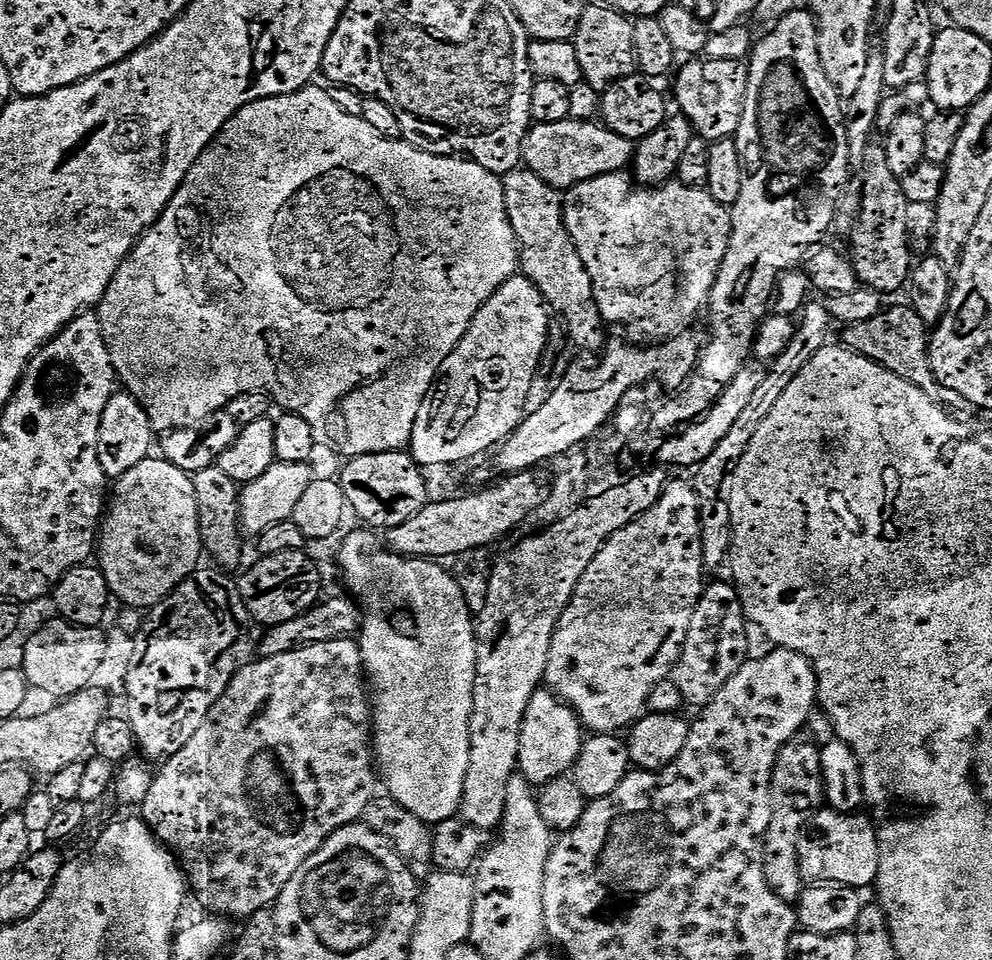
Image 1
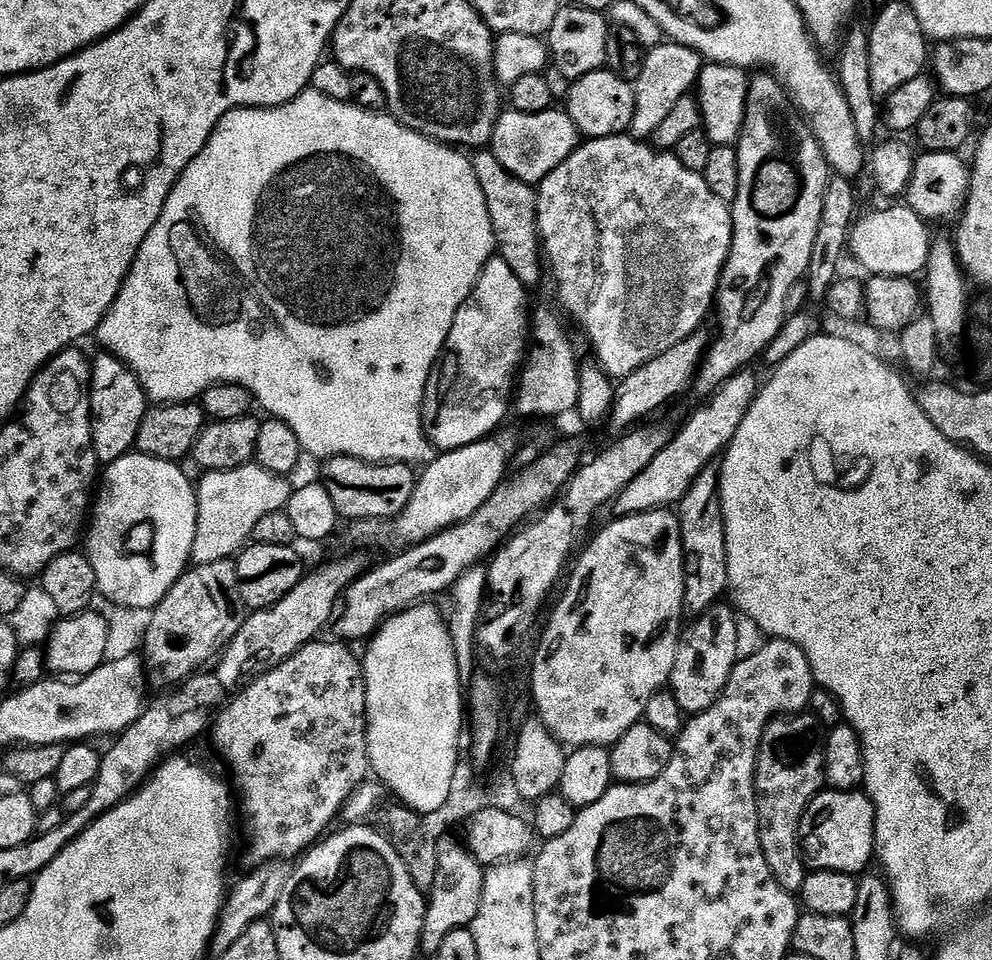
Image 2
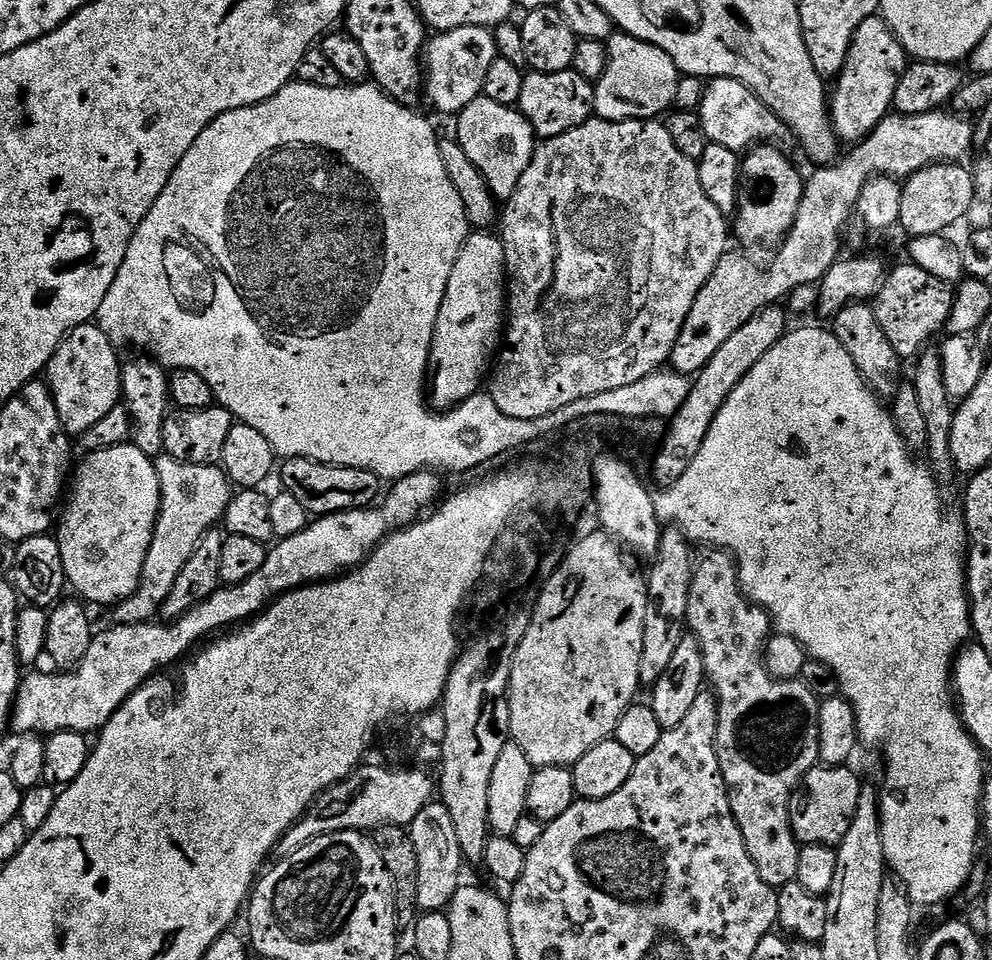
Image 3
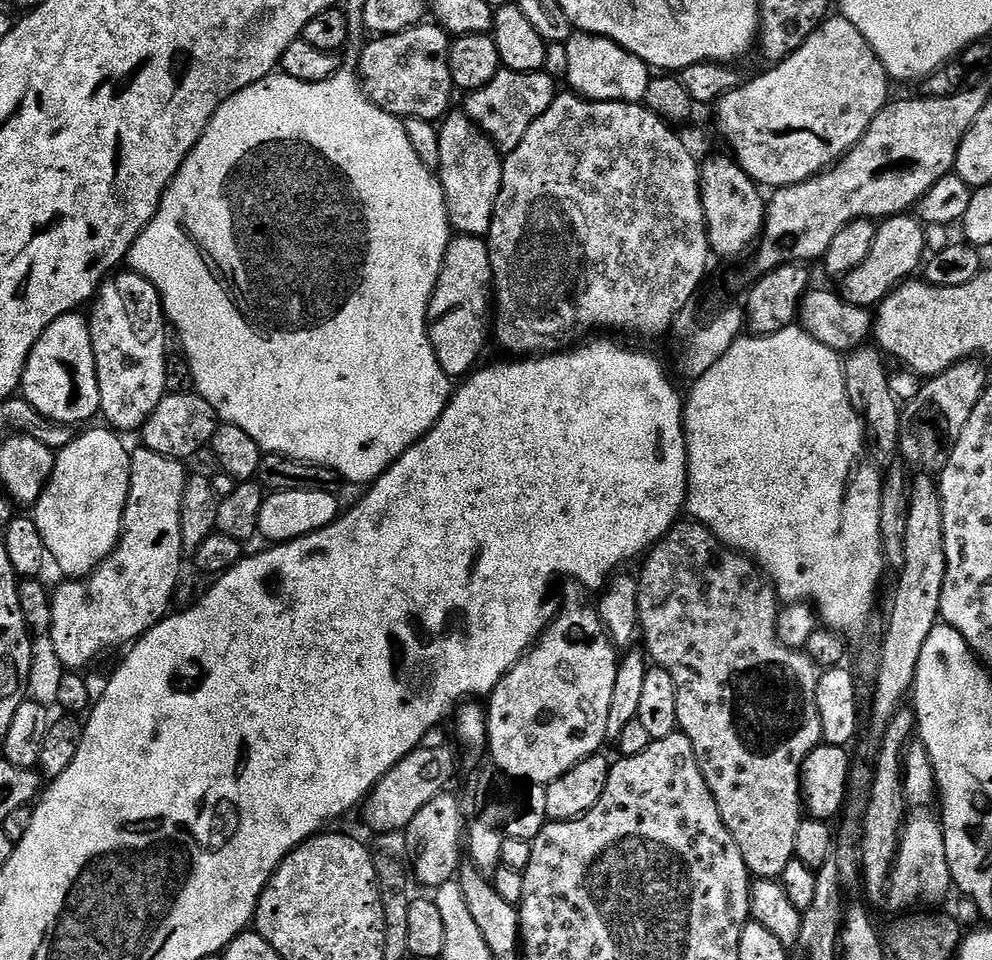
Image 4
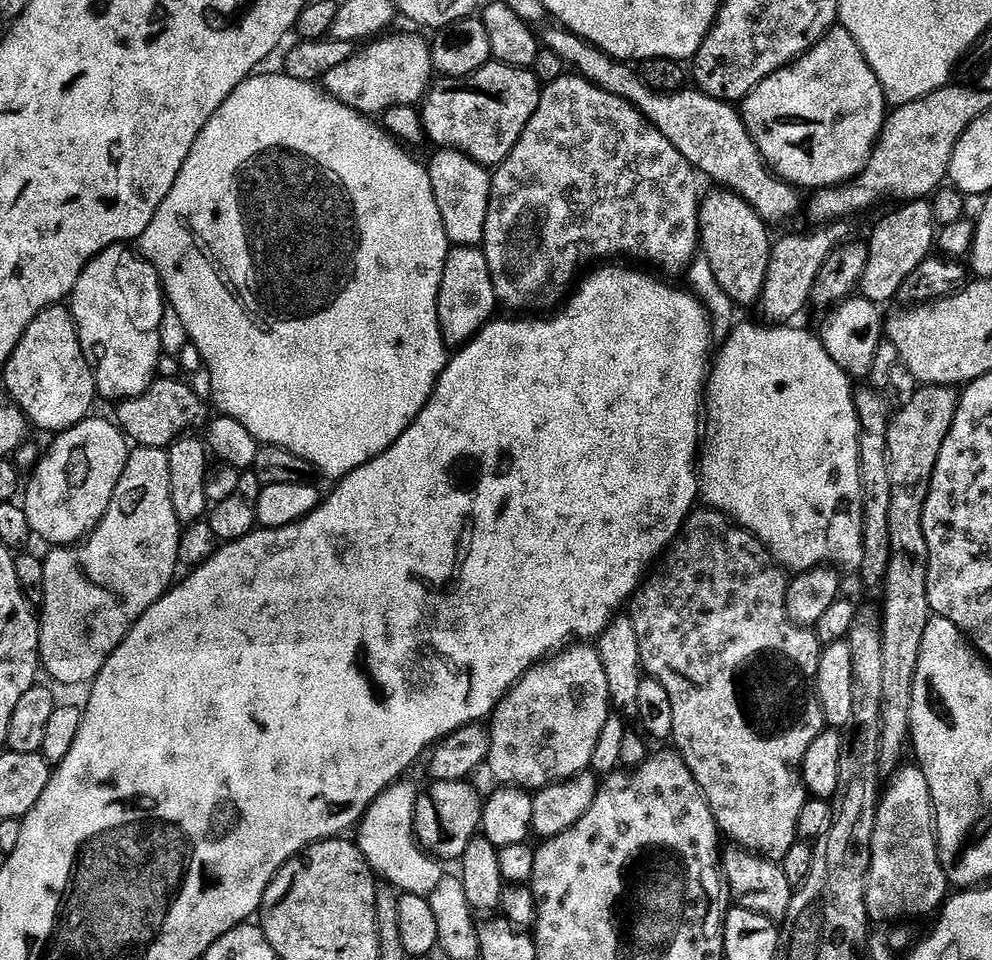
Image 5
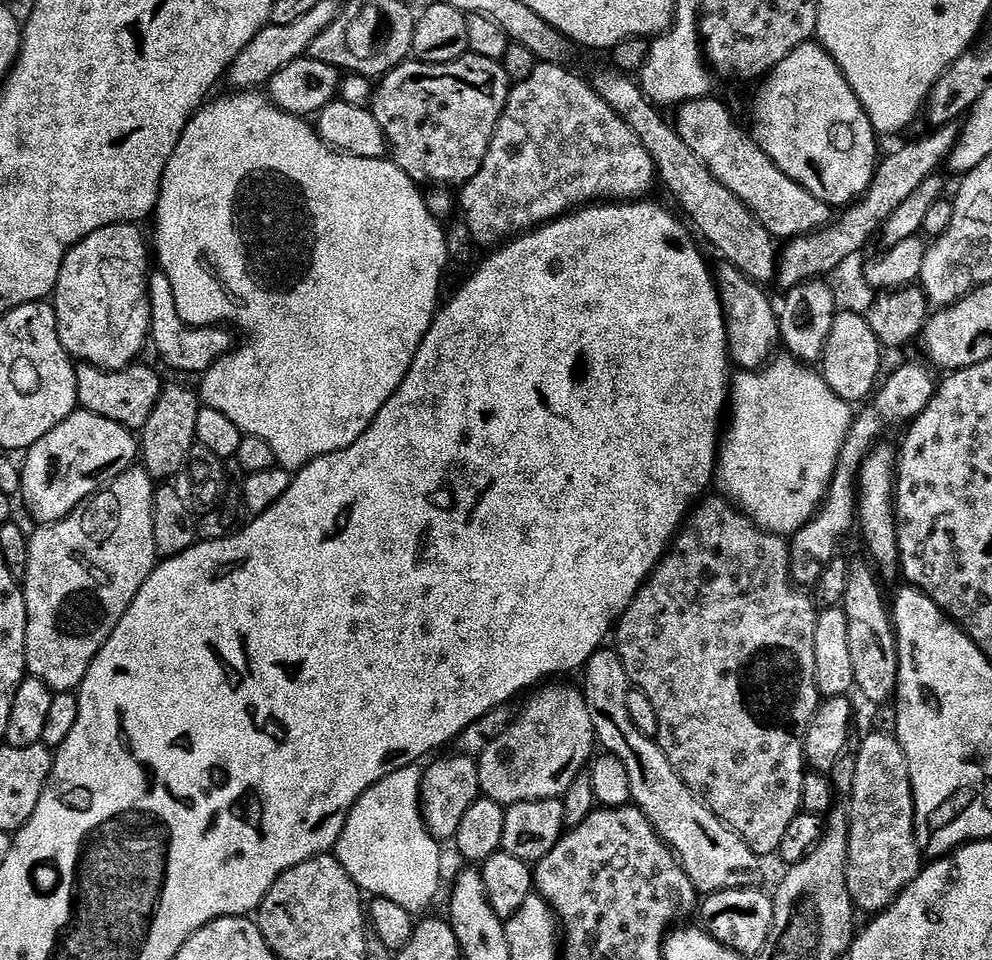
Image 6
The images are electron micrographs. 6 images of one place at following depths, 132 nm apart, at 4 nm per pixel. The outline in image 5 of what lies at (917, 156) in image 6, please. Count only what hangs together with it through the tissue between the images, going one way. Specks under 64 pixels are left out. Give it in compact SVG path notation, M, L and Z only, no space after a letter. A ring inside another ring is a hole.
M829 222L816 226L813 232L804 232L801 236L784 236L775 241L772 260L765 276L762 305L768 316L777 316L777 321L792 322L803 304L809 303L814 278L828 258L828 253L841 247L849 239L848 228L844 222Z

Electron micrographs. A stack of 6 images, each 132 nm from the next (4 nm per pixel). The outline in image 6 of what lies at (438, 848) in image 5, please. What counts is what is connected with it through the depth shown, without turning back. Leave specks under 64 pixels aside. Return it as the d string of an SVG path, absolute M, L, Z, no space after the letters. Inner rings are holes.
M455 754L456 756L444 756L431 765L425 767L424 777L420 783L420 814L424 817L424 825L428 827L428 833L437 842L455 841L458 828L462 826L462 818L466 818L466 810L474 806L474 802L481 799L480 790L480 765L473 757L467 754Z

